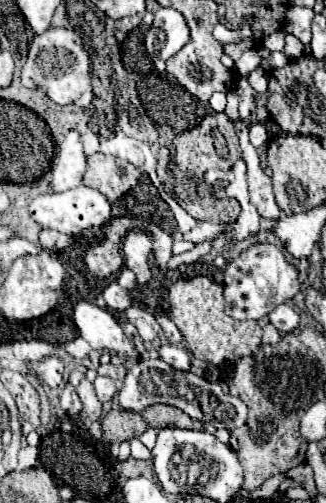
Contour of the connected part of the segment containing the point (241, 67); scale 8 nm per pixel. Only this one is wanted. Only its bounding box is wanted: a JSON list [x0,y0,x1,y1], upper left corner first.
[234,49,261,76]

